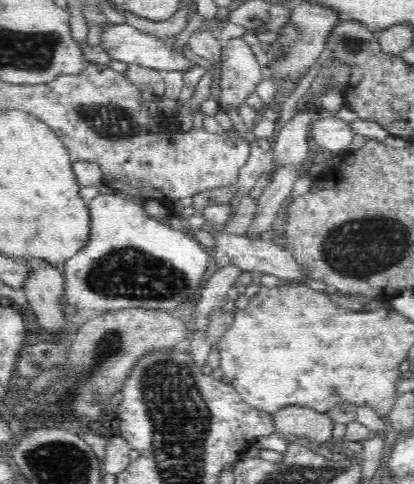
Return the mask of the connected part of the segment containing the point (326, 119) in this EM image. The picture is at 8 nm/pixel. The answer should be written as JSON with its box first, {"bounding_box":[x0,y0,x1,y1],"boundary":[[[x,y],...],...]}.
{"bounding_box":[310,113,355,154],"boundary":[[[317,113],[310,126],[313,140],[326,151],[327,154],[339,153],[347,150],[355,132],[347,122],[338,117]]]}

